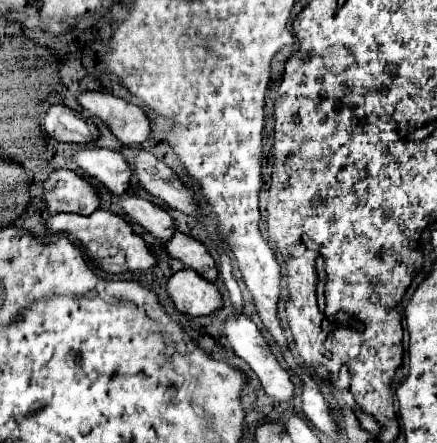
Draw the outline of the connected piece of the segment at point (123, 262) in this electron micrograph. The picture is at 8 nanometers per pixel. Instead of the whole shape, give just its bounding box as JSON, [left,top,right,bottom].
[48,209,156,273]

